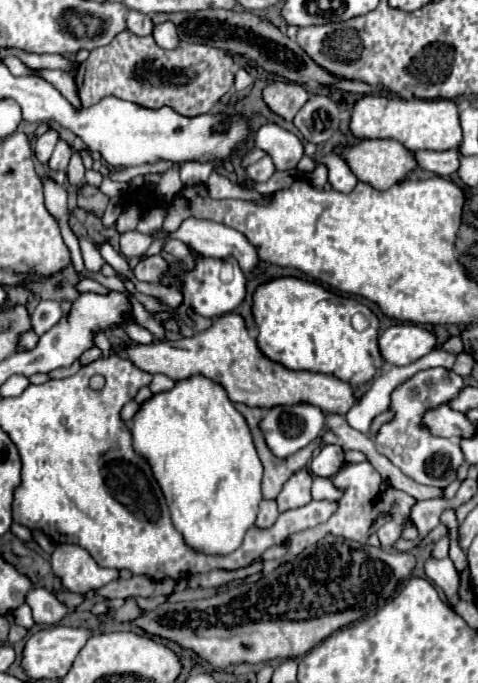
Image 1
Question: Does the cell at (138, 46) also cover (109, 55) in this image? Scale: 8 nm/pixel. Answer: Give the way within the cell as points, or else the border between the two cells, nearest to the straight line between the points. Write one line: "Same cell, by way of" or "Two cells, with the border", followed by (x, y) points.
Same cell, by way of (136, 57), (130, 62)

